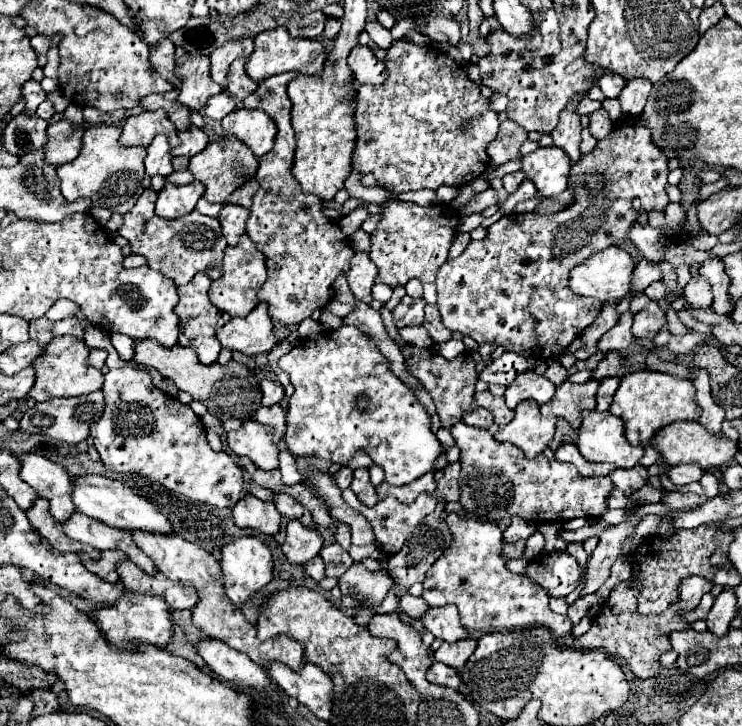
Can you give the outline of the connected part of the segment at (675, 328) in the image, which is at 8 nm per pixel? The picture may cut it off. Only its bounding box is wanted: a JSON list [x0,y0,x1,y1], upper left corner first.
[658,298,690,335]

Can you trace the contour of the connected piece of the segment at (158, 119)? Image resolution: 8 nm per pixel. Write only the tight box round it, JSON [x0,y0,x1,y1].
[119,109,179,147]

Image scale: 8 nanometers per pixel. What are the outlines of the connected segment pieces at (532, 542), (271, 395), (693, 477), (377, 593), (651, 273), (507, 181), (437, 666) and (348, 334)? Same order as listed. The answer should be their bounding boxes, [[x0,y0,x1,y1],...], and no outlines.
[[521,533,545,559],[261,381,285,405],[669,463,705,487],[339,563,393,625],[629,259,661,295],[503,171,525,193],[427,661,461,691],[279,325,443,485]]

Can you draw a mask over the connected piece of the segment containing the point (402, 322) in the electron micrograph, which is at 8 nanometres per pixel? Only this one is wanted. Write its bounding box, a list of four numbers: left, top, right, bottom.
[393,295,425,329]

